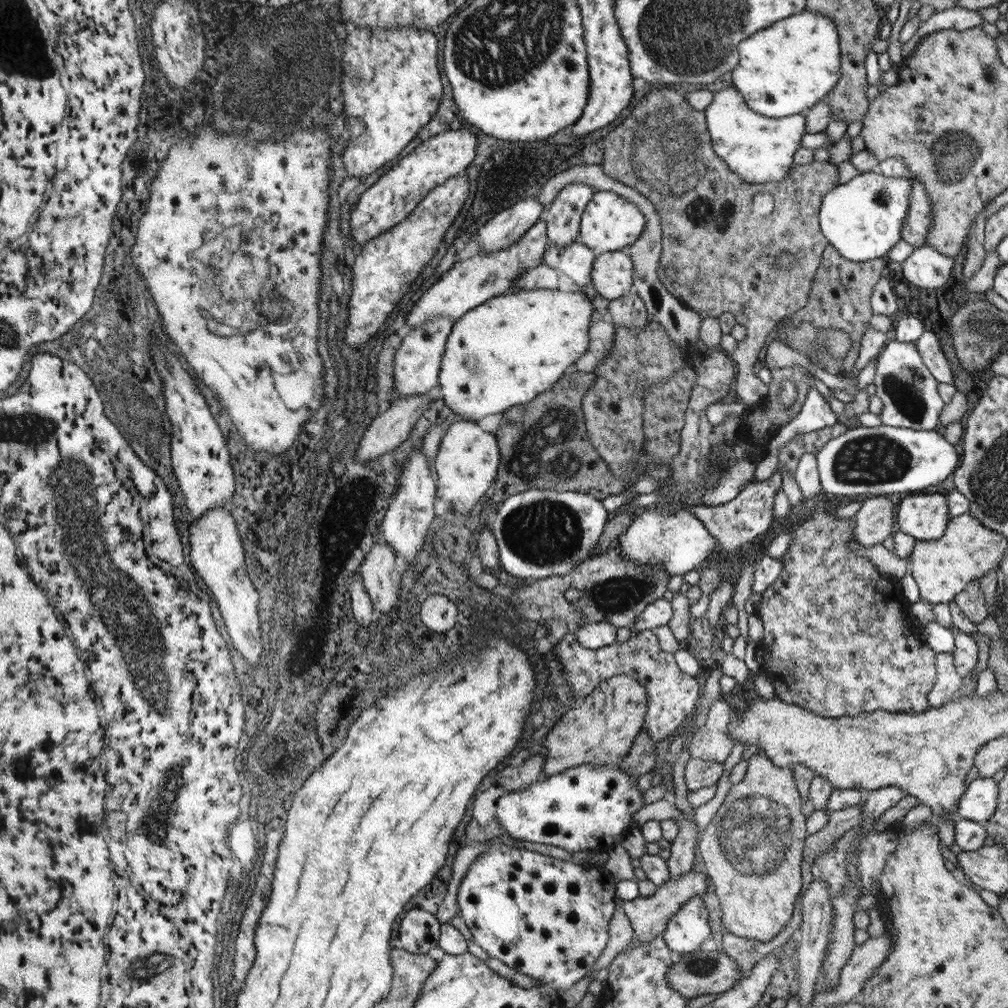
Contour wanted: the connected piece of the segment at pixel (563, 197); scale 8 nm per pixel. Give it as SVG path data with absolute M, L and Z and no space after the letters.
M569 184L559 190L557 198L543 212L551 248L565 250L577 242L577 236L581 236L581 218L593 196L593 190L585 184Z

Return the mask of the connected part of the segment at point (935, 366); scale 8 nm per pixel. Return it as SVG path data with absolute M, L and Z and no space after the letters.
M925 330L917 342L915 342L919 356L923 360L923 364L927 366L927 370L931 372L931 376L935 378L937 384L953 384L953 374L949 368L947 358L943 356L941 348L939 348L939 340L933 334L933 330Z

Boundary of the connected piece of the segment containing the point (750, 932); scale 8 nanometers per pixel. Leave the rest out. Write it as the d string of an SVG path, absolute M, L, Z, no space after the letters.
M765 754L749 756L747 772L741 782L733 784L713 816L711 824L699 836L699 854L705 862L705 876L713 882L713 894L721 910L721 926L727 934L757 942L773 940L791 922L797 894L801 892L801 844L805 838L799 794L795 790L793 768L775 766Z

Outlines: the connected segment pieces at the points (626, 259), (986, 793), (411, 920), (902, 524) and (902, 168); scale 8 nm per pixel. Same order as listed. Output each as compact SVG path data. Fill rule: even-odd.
M605 252L593 262L591 282L609 302L633 292L633 262L627 252Z
M975 778L963 792L957 812L961 820L985 824L997 810L999 788L993 778Z
M413 908L399 922L399 948L411 954L427 954L439 946L441 922L435 914Z
M909 494L897 502L895 532L911 536L915 542L939 540L949 524L947 498L941 494Z
M891 156L887 160L881 160L877 166L877 172L887 174L887 176L905 176L913 182L913 192L909 198L911 202L909 216L905 218L905 224L903 224L903 240L911 244L913 248L925 246L927 234L933 226L933 206L931 206L931 198L927 196L925 186L915 178L905 158Z

